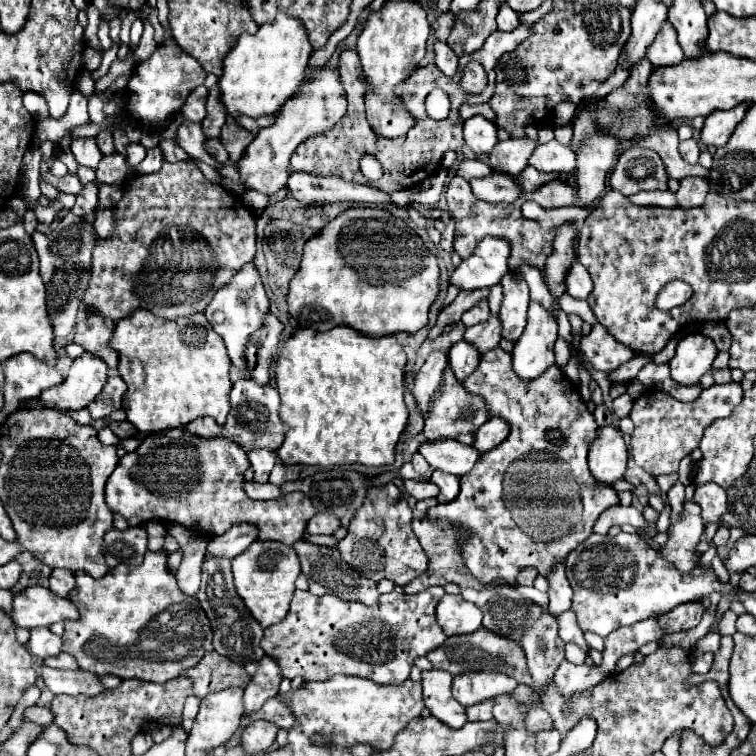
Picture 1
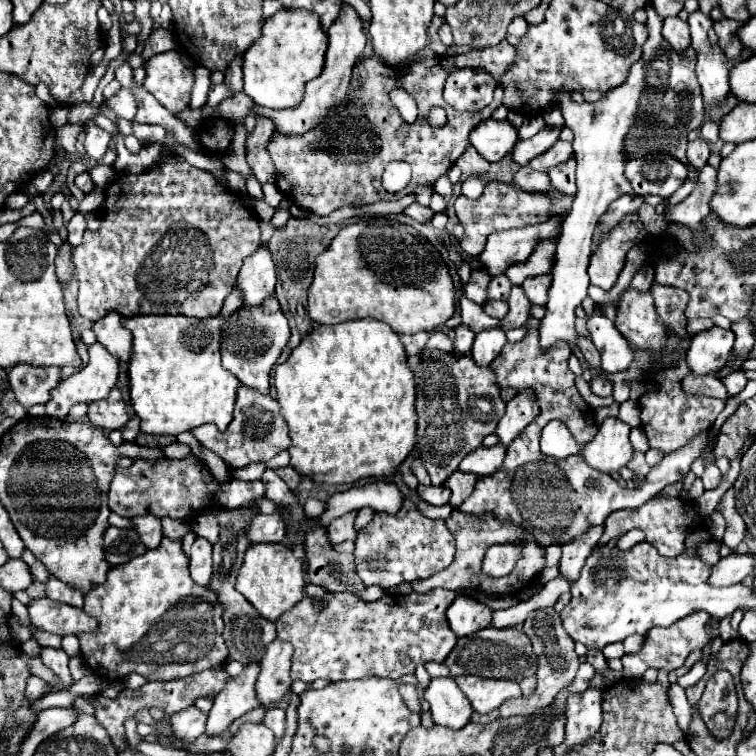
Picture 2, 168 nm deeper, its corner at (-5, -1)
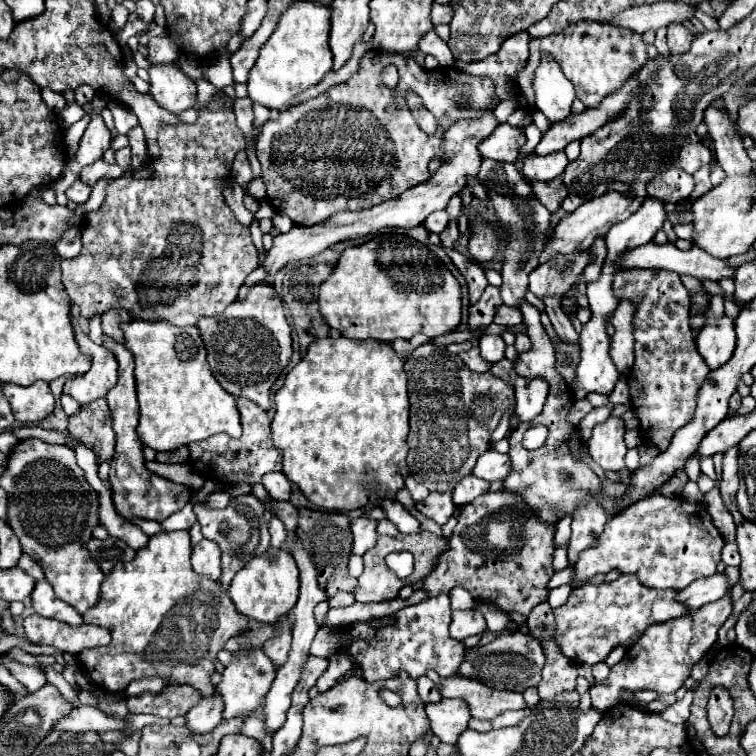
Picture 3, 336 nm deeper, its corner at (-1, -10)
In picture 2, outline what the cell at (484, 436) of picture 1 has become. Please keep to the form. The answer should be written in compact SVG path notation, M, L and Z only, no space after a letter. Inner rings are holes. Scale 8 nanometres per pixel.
M531 389L519 391L517 397L507 403L507 411L501 417L499 427L495 431L501 443L509 445L515 439L515 435L519 435L519 431L523 431L523 427L527 427L527 423L535 419L535 415L539 415L539 403L535 391Z

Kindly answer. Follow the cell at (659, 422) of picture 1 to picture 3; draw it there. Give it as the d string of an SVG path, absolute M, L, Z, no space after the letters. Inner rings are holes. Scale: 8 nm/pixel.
M623 270L613 280L613 290L617 300L633 300L637 304L635 316L633 316L633 328L635 328L635 364L629 374L629 392L631 392L631 408L639 418L639 430L641 436L659 448L659 452L667 450L671 444L673 434L683 426L691 422L691 416L695 414L697 394L701 388L709 368L699 356L695 348L695 338L689 326L689 298L687 290L679 280L679 274L667 272L667 270Z

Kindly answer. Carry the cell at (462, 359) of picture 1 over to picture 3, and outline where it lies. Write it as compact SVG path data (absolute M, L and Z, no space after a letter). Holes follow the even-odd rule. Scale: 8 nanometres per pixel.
M483 334L479 338L479 348L481 348L481 358L489 364L495 364L505 358L505 342L501 336Z

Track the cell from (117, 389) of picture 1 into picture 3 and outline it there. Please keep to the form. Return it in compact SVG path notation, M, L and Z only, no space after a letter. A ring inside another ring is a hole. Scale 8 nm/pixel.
M95 400L79 408L77 414L69 418L69 434L75 442L83 442L99 454L99 462L109 460L115 452L115 432L111 424L111 414L107 402Z

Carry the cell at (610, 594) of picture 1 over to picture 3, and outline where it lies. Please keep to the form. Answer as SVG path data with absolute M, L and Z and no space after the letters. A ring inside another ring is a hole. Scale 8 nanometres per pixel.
M621 574L613 582L585 584L571 592L565 606L553 610L557 626L557 644L563 654L577 664L597 664L607 658L615 646L631 648L635 640L651 626L663 620L673 620L691 612L685 604L675 600L677 592L673 588L643 588L637 576Z

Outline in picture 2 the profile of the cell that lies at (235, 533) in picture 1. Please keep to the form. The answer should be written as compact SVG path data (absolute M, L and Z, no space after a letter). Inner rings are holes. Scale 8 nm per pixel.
M279 513L273 515L255 515L249 531L249 539L253 543L283 543L285 541L285 521Z

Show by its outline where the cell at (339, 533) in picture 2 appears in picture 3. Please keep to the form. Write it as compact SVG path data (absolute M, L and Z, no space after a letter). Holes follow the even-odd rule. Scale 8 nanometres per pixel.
M365 518L351 520L351 534L353 534L353 554L359 556L365 554L377 542L375 520L365 520Z

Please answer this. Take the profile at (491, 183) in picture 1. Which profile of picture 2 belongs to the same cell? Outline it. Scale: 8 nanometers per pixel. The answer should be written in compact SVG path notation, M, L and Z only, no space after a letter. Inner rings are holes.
M529 165L521 167L515 175L515 183L523 189L523 191L531 191L531 193L547 193L551 189L551 181L549 175L543 171L535 171Z

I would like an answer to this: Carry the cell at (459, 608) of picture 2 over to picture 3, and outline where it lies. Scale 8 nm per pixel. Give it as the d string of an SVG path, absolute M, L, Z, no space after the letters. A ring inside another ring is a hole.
M453 610L453 620L449 626L451 638L463 642L467 636L481 634L487 630L485 618L477 610Z

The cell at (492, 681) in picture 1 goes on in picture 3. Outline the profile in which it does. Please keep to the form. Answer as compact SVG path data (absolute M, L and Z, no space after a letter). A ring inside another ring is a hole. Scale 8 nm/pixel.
M457 674L449 678L441 678L439 692L443 698L465 700L471 708L471 716L479 720L493 720L497 714L505 710L525 708L525 700L519 692L495 690L477 680L469 680Z

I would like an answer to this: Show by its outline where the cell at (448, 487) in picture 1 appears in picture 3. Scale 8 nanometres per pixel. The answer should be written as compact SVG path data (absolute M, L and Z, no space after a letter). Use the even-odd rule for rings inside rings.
M467 476L467 478L463 478L457 486L455 486L455 490L453 490L453 500L455 500L455 504L457 506L465 506L465 504L469 504L471 500L475 500L477 496L481 496L483 492L487 492L487 488L489 488L489 482L485 482L485 480L479 480L479 478L475 478L475 476Z

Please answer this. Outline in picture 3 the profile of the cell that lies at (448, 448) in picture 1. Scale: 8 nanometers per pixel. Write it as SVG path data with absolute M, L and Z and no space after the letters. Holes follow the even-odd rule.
M487 450L483 456L479 456L473 474L477 478L483 478L487 482L495 482L495 480L503 480L507 478L507 474L511 472L511 460L507 454L499 454L497 450Z

